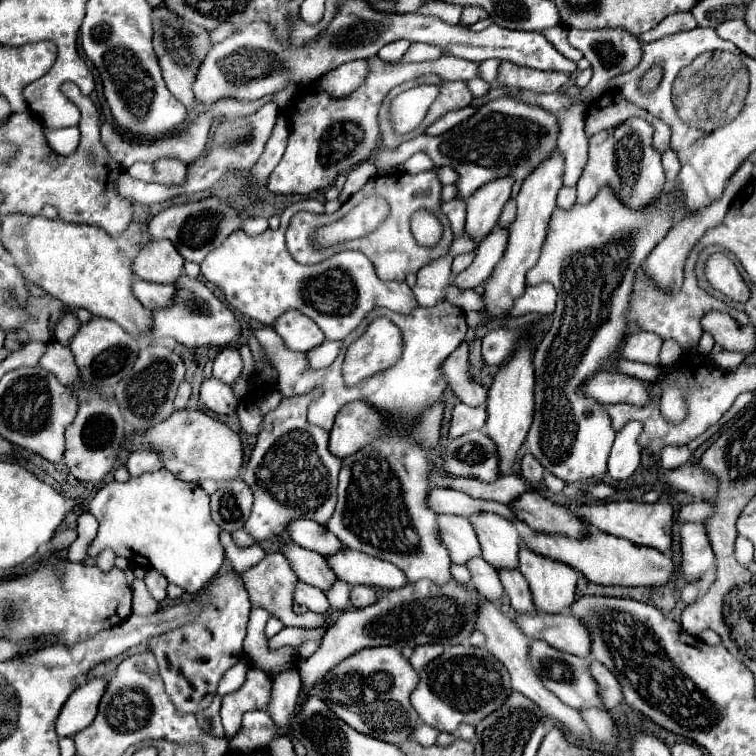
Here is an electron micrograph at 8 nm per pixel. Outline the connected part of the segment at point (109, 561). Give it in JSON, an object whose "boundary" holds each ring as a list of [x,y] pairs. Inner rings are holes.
{"boundary":[[[103,549],[103,551],[97,555],[97,567],[99,567],[99,569],[109,571],[109,569],[113,567],[113,561],[115,561],[115,553],[109,551],[109,549]]]}

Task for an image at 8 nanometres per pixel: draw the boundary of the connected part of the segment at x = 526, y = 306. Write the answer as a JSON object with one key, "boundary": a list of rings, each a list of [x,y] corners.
{"boundary":[[[549,283],[527,287],[525,293],[513,305],[511,317],[521,317],[525,313],[545,313],[545,315],[549,315],[555,309],[555,299],[557,299],[557,293],[555,293],[553,285],[549,285]]]}

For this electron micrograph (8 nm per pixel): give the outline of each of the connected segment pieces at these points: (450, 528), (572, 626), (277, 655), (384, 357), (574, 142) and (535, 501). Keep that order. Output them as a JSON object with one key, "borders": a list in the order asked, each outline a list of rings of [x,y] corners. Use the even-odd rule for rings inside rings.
{"borders":[[[[439,515],[437,523],[439,523],[441,543],[449,549],[453,563],[465,565],[471,557],[477,557],[481,553],[477,535],[467,517]]],[[[521,613],[515,621],[529,639],[543,639],[551,647],[577,657],[589,657],[591,653],[589,629],[573,613]]],[[[261,607],[251,609],[249,623],[247,623],[247,635],[245,635],[245,643],[243,643],[243,653],[251,665],[263,669],[269,675],[277,675],[285,669],[295,667],[297,649],[295,647],[281,647],[275,651],[269,649],[269,641],[265,635],[265,623],[269,617],[271,615]]],[[[377,317],[345,353],[343,379],[347,385],[387,369],[401,355],[401,331],[387,317]]],[[[571,105],[559,117],[557,149],[565,157],[563,185],[575,185],[587,161],[587,135],[585,135],[585,105]]],[[[525,491],[517,499],[513,499],[509,507],[513,513],[517,513],[517,521],[527,523],[531,529],[541,533],[583,537],[583,533],[587,531],[587,525],[583,525],[569,509],[545,499],[535,491]]]]}

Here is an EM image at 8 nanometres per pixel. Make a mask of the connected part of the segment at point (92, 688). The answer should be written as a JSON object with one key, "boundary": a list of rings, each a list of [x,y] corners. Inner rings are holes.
{"boundary":[[[95,677],[95,679],[89,679],[85,685],[77,687],[69,695],[57,719],[59,737],[73,737],[95,719],[105,687],[107,687],[107,679]]]}

